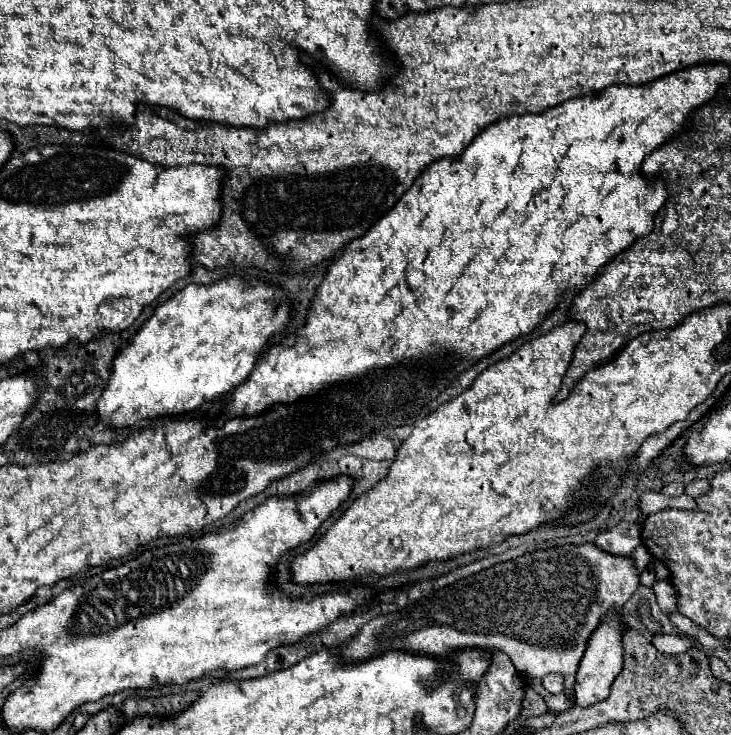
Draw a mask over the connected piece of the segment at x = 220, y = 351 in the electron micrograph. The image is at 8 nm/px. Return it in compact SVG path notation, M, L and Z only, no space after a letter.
M226 278L210 286L188 284L176 296L160 304L142 324L132 342L114 358L108 386L96 400L94 408L100 422L108 424L108 428L114 432L122 432L138 420L178 416L198 410L204 402L234 390L248 378L248 372L252 372L268 338L282 332L290 320L290 308L286 304L276 306L274 302L278 294L282 294L278 288L256 280L244 282L240 278Z

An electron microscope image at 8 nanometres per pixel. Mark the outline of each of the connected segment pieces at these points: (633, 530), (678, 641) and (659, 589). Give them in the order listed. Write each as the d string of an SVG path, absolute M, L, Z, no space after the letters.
M622 520L612 530L598 534L594 544L608 554L628 556L640 544L640 526L634 520Z
M656 634L652 642L666 656L682 654L682 652L686 652L694 646L692 638L686 638L686 636L680 636L680 634Z
M660 580L652 586L656 600L662 608L662 612L676 612L676 590L670 580Z

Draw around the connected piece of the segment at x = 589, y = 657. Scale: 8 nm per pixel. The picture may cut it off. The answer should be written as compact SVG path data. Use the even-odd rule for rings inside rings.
M608 616L608 620L600 624L596 634L588 642L588 648L580 660L580 666L576 672L576 706L586 708L606 700L610 694L612 680L618 676L620 668L622 668L622 636L620 636L620 628L616 628L616 620Z

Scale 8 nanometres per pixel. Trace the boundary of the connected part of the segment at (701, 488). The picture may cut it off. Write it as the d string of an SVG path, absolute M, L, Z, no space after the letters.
M694 480L694 482L690 482L690 484L686 486L686 494L692 496L692 498L704 494L706 490L708 490L708 480Z

